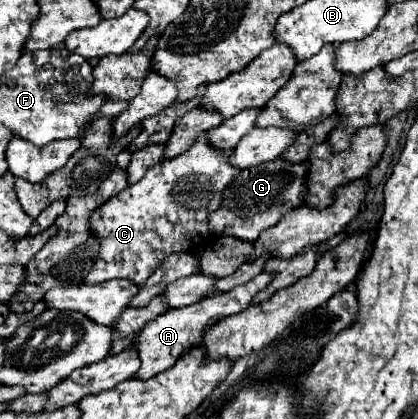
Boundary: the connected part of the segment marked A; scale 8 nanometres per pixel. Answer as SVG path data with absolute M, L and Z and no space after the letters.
M260 273L252 281L248 281L244 285L238 285L236 289L232 289L228 293L222 293L222 295L216 295L216 297L204 297L198 303L186 305L186 307L180 307L180 309L168 309L166 313L162 313L158 317L154 317L152 321L148 321L142 327L142 331L136 335L136 339L132 341L132 347L136 349L138 357L142 359L142 365L140 365L140 369L138 369L138 373L134 377L136 379L150 379L150 377L166 371L168 367L172 367L172 363L176 363L182 353L190 351L190 347L200 343L202 333L210 325L218 323L220 319L224 319L228 315L236 315L242 309L246 309L250 305L252 297L262 287L266 287L266 283L270 283L270 279L272 279L272 275Z

